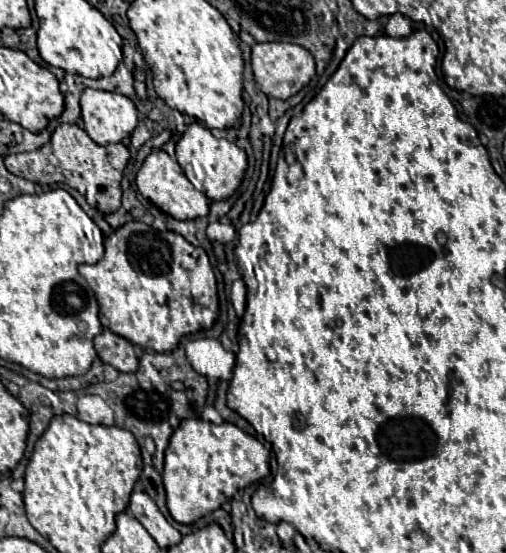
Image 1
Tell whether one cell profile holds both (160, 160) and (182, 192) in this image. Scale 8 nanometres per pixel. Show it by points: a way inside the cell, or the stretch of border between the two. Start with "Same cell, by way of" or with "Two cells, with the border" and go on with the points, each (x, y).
Same cell, by way of (163, 185)

